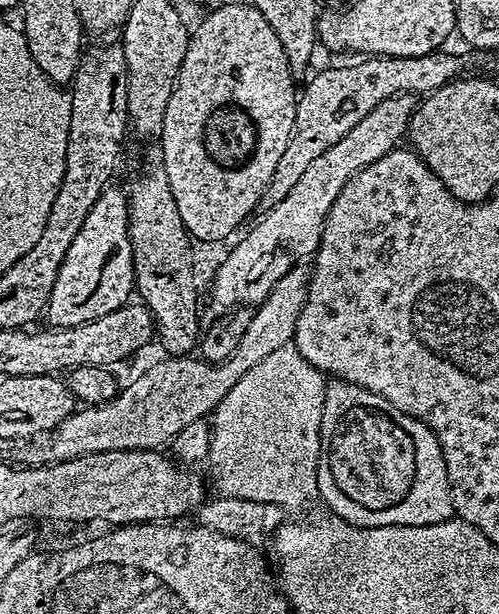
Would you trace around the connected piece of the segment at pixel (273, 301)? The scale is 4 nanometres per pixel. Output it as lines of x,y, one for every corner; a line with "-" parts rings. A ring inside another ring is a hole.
298,264
289,269
287,276
283,276
283,280
279,280
275,288
271,288
268,296
261,301
260,306
253,310
251,324
247,324
247,332
243,332
243,340
239,340
239,348
235,348
235,352
231,352
227,360
207,362
200,356
184,358
161,356
154,366
147,367
130,386
122,385
116,397
110,402
74,409
72,414
68,414
60,422
56,430
46,430
44,434
36,434
34,438
28,439
18,449
22,449
17,454
18,460
21,461
18,463
29,468
52,466
54,462
66,462
99,452
155,450
164,447
164,442
165,445
172,443
176,434
183,431
187,424
200,418
208,419
219,403
225,399
227,392
231,392
231,388
235,388
235,384
239,384
239,380
243,380
243,376
247,376
247,372
251,372
255,364
267,360
267,356
275,352
275,348
283,348
292,343
297,321
303,312
303,304
309,295
310,273
310,267
305,264

